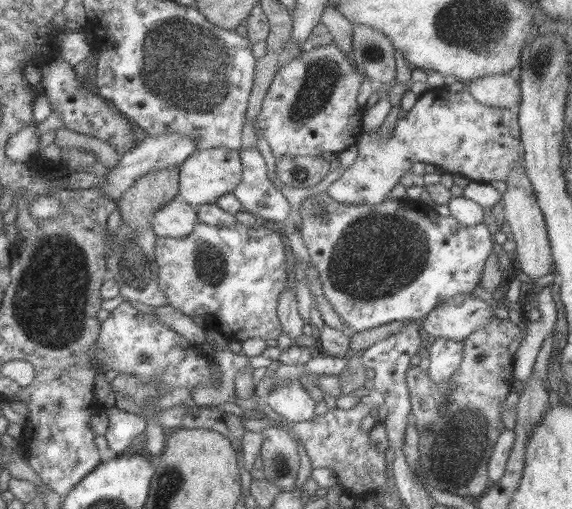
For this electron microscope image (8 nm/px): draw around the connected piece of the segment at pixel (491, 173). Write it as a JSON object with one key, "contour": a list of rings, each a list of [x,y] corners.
{"contour":[[[439,82],[421,94],[407,116],[397,121],[391,138],[384,139],[377,133],[365,133],[364,130],[356,145],[359,156],[354,164],[343,171],[342,176],[335,180],[326,194],[341,204],[375,204],[383,203],[389,198],[395,185],[399,184],[405,171],[411,170],[415,163],[435,165],[439,171],[459,174],[471,181],[491,183],[503,181],[516,162],[523,161],[524,148],[520,140],[520,127],[517,110],[488,107],[477,102],[467,88],[458,92],[449,91]]]}

